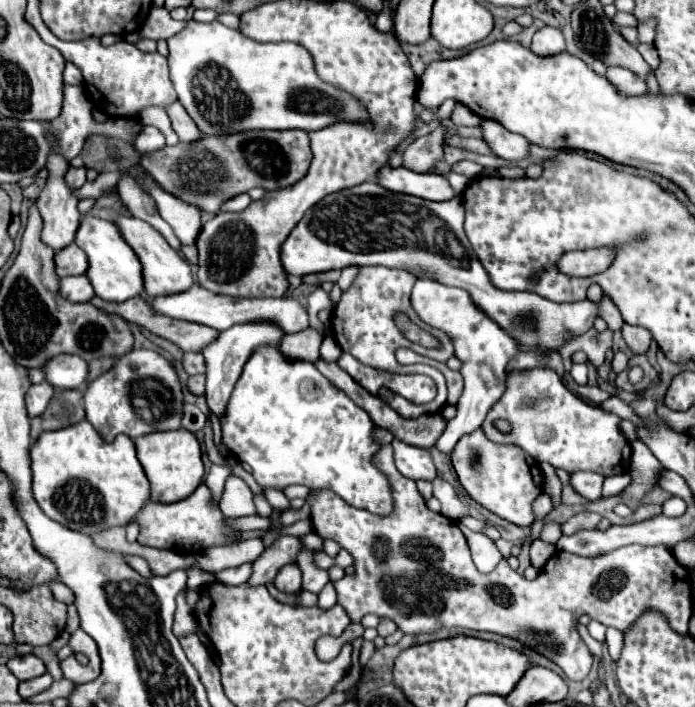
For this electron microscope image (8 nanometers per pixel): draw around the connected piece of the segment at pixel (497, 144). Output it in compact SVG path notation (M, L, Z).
M482 119L480 129L482 129L482 139L488 143L488 147L494 155L508 159L508 161L520 161L528 155L530 143L526 139L522 139L520 135L506 131L500 123Z

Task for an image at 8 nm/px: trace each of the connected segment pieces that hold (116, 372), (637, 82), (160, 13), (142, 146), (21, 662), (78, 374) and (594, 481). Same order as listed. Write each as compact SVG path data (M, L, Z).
M148 349L122 355L110 371L96 377L84 391L86 419L106 443L112 443L118 433L136 439L154 431L180 429L182 401L182 389L172 363Z
M608 67L606 77L618 87L622 95L644 95L648 91L646 81L624 67Z
M152 7L144 25L138 29L138 35L142 39L170 39L172 35L176 35L178 31L182 31L186 23L184 21L174 21L170 17L170 12L164 7Z
M144 127L142 133L136 137L136 153L142 155L142 153L150 153L150 151L158 151L166 145L166 139L164 135L156 129L156 127Z
M24 655L24 657L14 657L8 661L10 671L20 679L20 681L28 681L34 677L40 677L46 673L46 665L42 659L38 659L36 655Z
M58 355L44 367L46 381L56 389L80 389L88 377L88 363L80 355Z
M576 471L570 475L570 485L572 489L588 499L588 501L596 501L596 499L602 499L602 483L604 483L604 477L602 475L596 475L596 473L588 473L588 471Z

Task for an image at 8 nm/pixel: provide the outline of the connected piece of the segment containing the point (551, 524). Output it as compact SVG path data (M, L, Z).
M546 521L546 523L544 523L544 529L542 529L542 533L540 533L540 539L542 539L544 543L552 543L552 545L554 545L560 537L562 537L562 525L556 523L556 521Z

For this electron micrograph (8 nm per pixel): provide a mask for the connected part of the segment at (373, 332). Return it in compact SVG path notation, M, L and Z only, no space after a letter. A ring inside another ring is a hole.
M360 267L354 283L348 287L348 291L342 293L342 299L332 315L332 327L334 327L334 337L338 341L338 345L342 347L342 351L350 353L352 357L356 357L360 363L376 367L376 369L386 369L386 371L394 371L394 373L424 373L430 375L436 385L438 385L438 395L434 401L426 403L426 405L416 405L406 401L400 395L392 395L386 389L382 389L382 397L390 403L390 407L402 415L402 417L416 417L416 415L424 415L424 413L434 413L440 411L446 403L446 381L444 375L438 373L434 367L424 367L424 365L400 365L394 357L396 349L400 347L408 347L412 351L418 351L420 355L426 355L430 359L438 359L438 361L448 361L454 353L454 349L450 347L450 338L446 333L424 323L415 313L411 302L410 295L414 285L414 277L406 275L406 271L390 271L388 267ZM396 312L405 313L415 324L422 329L434 335L440 342L441 347L422 347L418 343L408 341L398 327L394 325L394 314Z

